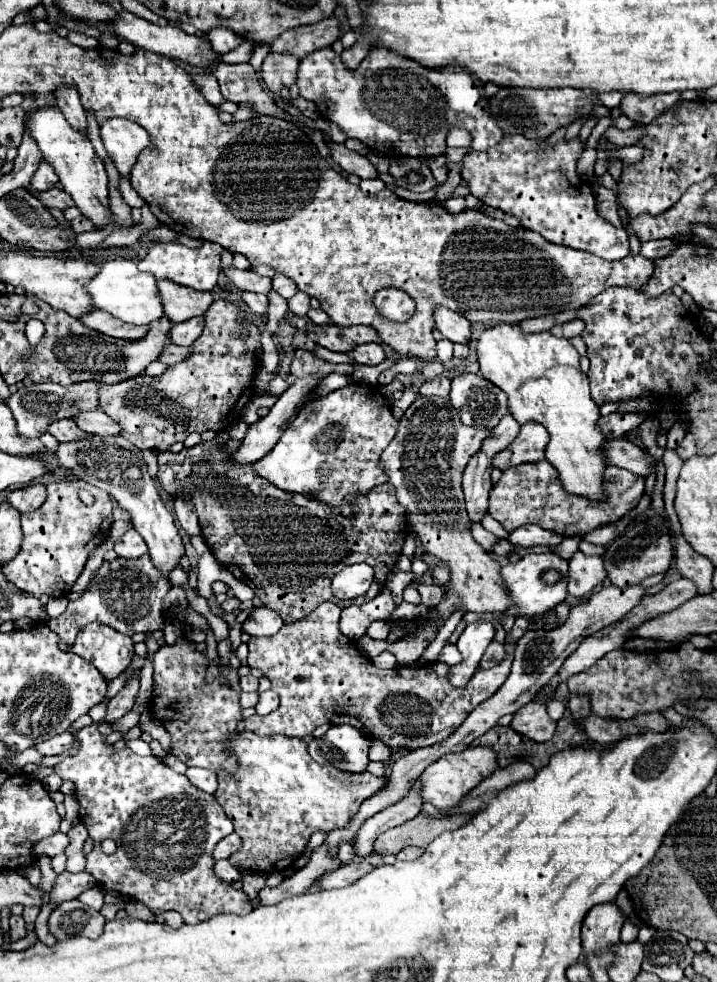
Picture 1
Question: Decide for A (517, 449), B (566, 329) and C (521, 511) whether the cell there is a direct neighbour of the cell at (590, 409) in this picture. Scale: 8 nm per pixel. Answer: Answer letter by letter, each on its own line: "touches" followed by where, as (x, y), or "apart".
A: touches (544, 428)
B: touches (560, 336)
C: touches (573, 492)

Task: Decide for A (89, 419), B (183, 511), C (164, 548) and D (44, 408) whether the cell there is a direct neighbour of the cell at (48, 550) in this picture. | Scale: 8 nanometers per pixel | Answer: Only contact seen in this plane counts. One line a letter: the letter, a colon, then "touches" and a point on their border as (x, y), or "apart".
A: apart
B: apart
C: touches (97, 487)
D: apart

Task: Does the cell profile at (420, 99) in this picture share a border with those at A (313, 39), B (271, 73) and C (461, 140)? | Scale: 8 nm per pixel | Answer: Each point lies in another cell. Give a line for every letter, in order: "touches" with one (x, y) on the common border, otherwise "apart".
A: touches (314, 51)
B: touches (297, 71)
C: touches (460, 128)

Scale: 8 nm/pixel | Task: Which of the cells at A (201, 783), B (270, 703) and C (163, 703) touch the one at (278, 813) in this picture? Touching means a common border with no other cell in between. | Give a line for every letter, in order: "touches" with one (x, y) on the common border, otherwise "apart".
A: touches (217, 782)
B: apart
C: touches (230, 754)

